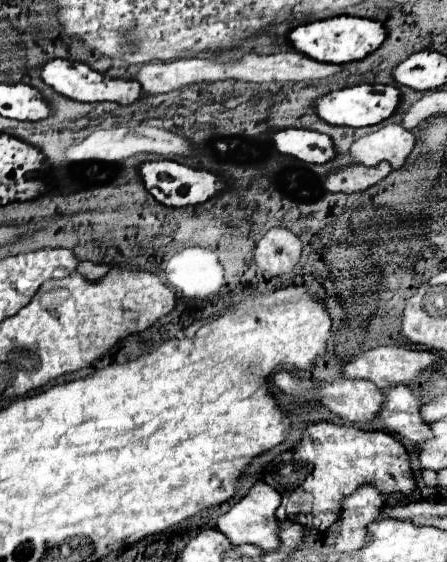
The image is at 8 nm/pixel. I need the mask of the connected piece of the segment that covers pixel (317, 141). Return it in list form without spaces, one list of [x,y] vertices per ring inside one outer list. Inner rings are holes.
[[[287,128],[287,130],[271,132],[269,138],[273,140],[279,152],[295,156],[309,164],[325,164],[337,158],[331,136],[321,134],[321,132]]]

